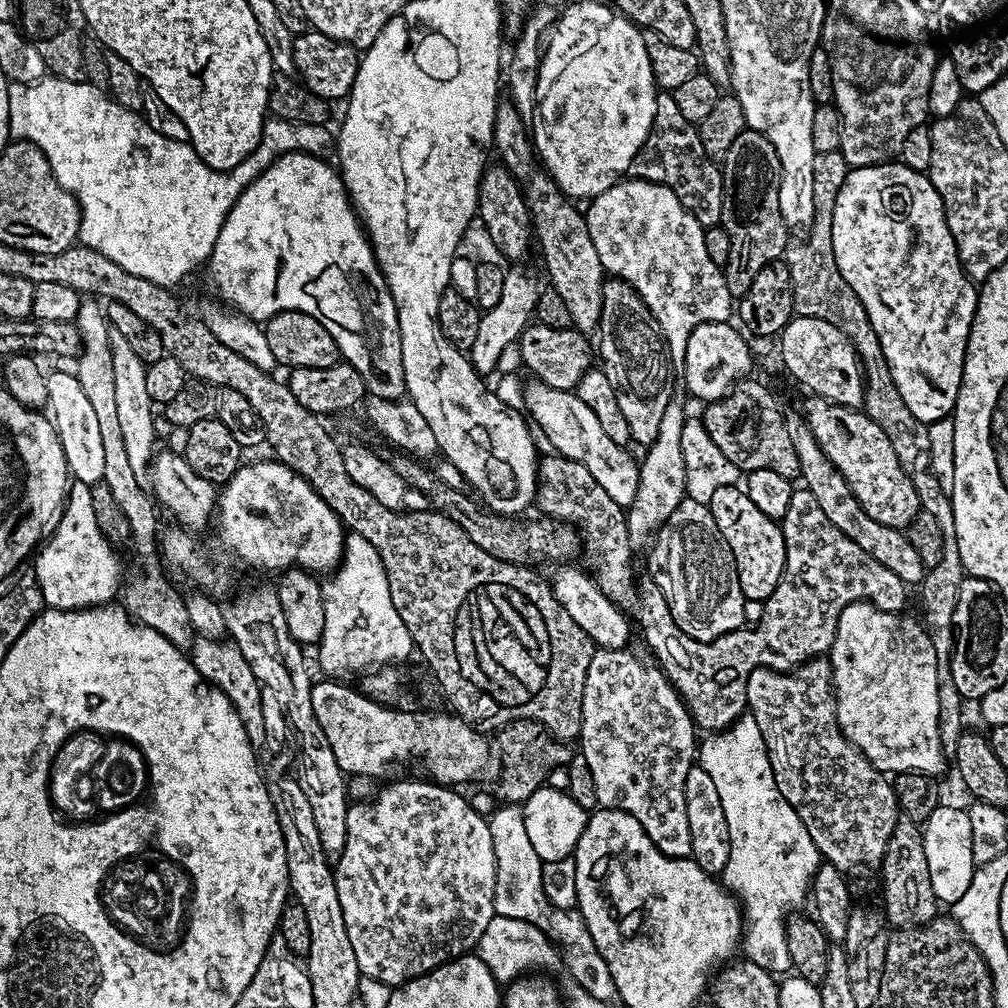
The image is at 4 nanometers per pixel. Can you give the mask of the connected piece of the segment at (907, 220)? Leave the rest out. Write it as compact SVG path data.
M899 162L871 164L849 168L838 202L834 202L832 227L834 262L842 270L842 278L858 294L874 334L882 346L894 386L902 394L910 414L923 424L947 420L953 415L958 390L964 373L964 359L970 326L976 313L978 288L965 274L946 226L946 214L938 190L923 172L910 170Z

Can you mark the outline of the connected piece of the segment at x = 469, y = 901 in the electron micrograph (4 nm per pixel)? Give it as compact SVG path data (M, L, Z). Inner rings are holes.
M402 780L398 784L388 784L375 793L374 799L353 803L346 814L346 846L334 860L338 902L342 902L346 934L350 934L350 946L354 946L354 958L358 958L361 977L389 986L399 986L407 980L424 976L448 960L457 960L471 953L478 938L482 938L482 930L486 930L490 918L496 915L496 859L488 820L480 817L472 809L471 802L456 793L459 791L455 787L424 780Z

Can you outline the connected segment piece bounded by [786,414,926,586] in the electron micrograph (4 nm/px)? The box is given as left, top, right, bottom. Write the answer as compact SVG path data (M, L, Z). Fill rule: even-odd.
M789 415L786 419L786 430L790 430L790 442L794 442L794 451L798 453L799 479L802 481L803 487L807 488L810 494L814 494L814 502L818 502L824 519L829 520L834 526L838 526L838 530L842 530L842 534L846 534L846 538L858 542L858 546L862 546L862 550L866 550L866 554L870 554L870 558L874 558L874 562L882 562L882 566L886 566L886 570L894 570L894 574L898 574L898 578L902 578L904 585L919 586L924 581L926 569L922 558L918 556L918 552L908 541L905 533L898 528L882 526L882 522L874 522L874 518L870 518L870 514L866 514L866 510L862 510L862 506L858 502L858 498L854 498L846 478L842 478L842 474L826 458L822 446L818 446L808 421L804 419L803 415Z

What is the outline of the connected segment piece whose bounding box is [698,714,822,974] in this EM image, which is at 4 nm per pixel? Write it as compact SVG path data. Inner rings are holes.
M751 714L739 716L723 732L705 735L698 744L698 764L714 781L718 798L722 802L722 814L726 814L726 826L730 834L730 858L722 873L722 884L738 898L742 909L743 955L762 966L762 970L773 974L787 973L792 963L790 950L786 950L784 922L793 910L799 909L796 907L803 900L805 903L809 899L812 875L822 863L820 852L814 846L806 826L802 826L802 818L798 818L796 808L790 806L786 798L782 798L774 782L774 770L770 766L762 730L758 730L758 722L754 722Z

